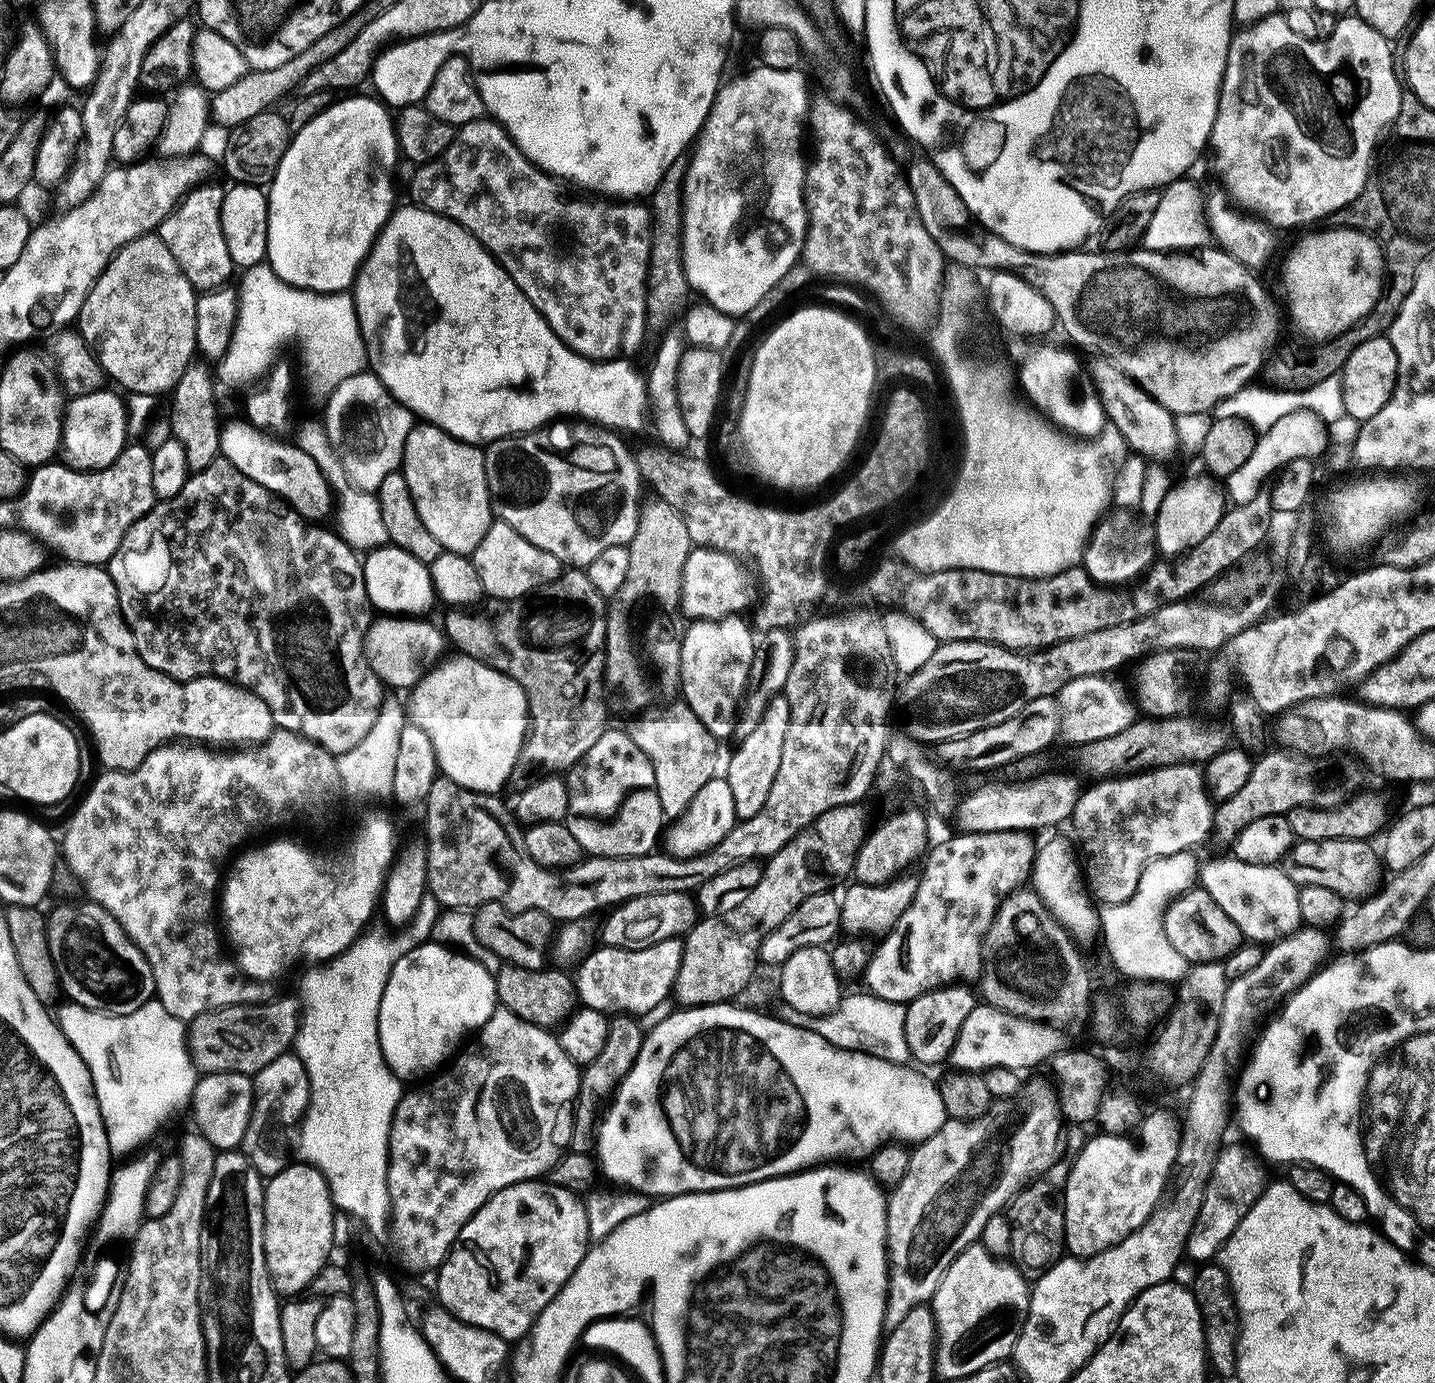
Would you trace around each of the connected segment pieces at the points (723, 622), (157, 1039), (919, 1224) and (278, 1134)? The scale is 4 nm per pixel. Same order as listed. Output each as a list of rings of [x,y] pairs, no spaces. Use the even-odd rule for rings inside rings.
[[[733,614],[718,620],[693,619],[682,632],[680,642],[680,687],[684,700],[688,703],[687,711],[696,716],[706,726],[711,736],[723,738],[730,732],[737,731],[738,709],[741,707],[740,695],[745,695],[753,675],[752,663],[756,660],[756,644],[752,641],[753,629],[743,620],[743,615]]]
[[[155,998],[138,1006],[134,1014],[121,1016],[92,1012],[71,1002],[59,1008],[60,1029],[90,1070],[109,1153],[127,1157],[132,1154],[127,1152],[146,1143],[179,1108],[189,1107],[198,1073],[188,1053],[185,1021],[174,1018]]]
[[[945,1119],[937,1132],[911,1149],[905,1176],[887,1197],[888,1305],[884,1311],[885,1325],[902,1322],[914,1306],[928,1304],[954,1258],[977,1243],[986,1222],[990,1222],[992,1216],[964,1216],[972,1198],[974,1136],[978,1134],[980,1132],[974,1132],[974,1122]]]
[[[291,1051],[282,1053],[270,1066],[262,1066],[262,1070],[254,1077],[254,1095],[252,1113],[246,1126],[246,1134],[242,1151],[249,1162],[259,1170],[261,1177],[277,1176],[290,1163],[288,1157],[288,1131],[295,1129],[303,1121],[304,1112],[308,1108],[310,1098],[310,1082],[306,1074],[306,1066],[299,1056]]]

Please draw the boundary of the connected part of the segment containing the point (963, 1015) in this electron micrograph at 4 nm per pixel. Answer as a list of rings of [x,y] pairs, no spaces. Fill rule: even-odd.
[[[945,986],[935,988],[932,992],[924,992],[906,1007],[906,1046],[909,1057],[917,1065],[940,1064],[952,1055],[958,1034],[962,1030],[962,1022],[970,1018],[970,1010],[974,1010],[978,1000],[968,986]]]

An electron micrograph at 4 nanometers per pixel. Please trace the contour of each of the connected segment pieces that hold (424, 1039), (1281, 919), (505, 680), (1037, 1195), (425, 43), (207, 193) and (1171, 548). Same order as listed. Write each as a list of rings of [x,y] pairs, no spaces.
[[[425,942],[412,948],[394,966],[378,1010],[380,1045],[390,1070],[396,1076],[407,1078],[416,1076],[419,1072],[431,1073],[439,1069],[457,1051],[455,1048],[459,1046],[460,1039],[467,1032],[475,1033],[479,1030],[497,1006],[496,977],[488,973],[479,961],[460,950],[433,942]]]
[[[1235,858],[1212,860],[1198,868],[1198,884],[1222,906],[1222,910],[1238,926],[1241,937],[1248,942],[1275,942],[1301,927],[1298,914],[1300,888],[1275,864],[1247,864]]]
[[[456,654],[453,655],[453,657],[453,660],[448,661],[446,664],[444,664],[445,662],[437,663],[435,667],[424,673],[424,676],[418,681],[416,687],[411,689],[410,696],[412,696],[412,701],[407,701],[406,712],[410,717],[411,723],[417,724],[418,727],[426,733],[426,738],[430,738],[430,746],[434,746],[437,769],[439,769],[443,775],[448,776],[454,782],[458,782],[458,786],[462,786],[463,788],[469,788],[475,792],[491,792],[496,794],[501,791],[499,788],[502,787],[503,784],[507,785],[509,781],[511,781],[512,771],[518,762],[518,754],[522,750],[522,746],[527,737],[530,727],[528,699],[524,693],[524,688],[518,686],[518,682],[514,682],[506,674],[502,674],[498,670],[486,666],[480,660],[471,660],[469,656],[463,654]]]
[[[1037,1178],[1025,1184],[1007,1205],[1006,1215],[1012,1243],[1010,1256],[1021,1269],[1039,1274],[1051,1268],[1065,1255],[1064,1210],[1047,1179]]]
[[[459,24],[457,28],[445,32],[428,32],[424,36],[404,38],[385,47],[377,55],[370,73],[370,84],[376,87],[375,95],[396,110],[407,108],[409,104],[420,104],[428,95],[430,82],[434,82],[438,70],[442,70],[442,62],[451,56],[467,57],[467,37],[466,24]]]
[[[205,182],[192,189],[172,213],[161,222],[158,234],[166,242],[166,250],[174,254],[174,262],[182,266],[182,274],[200,292],[211,292],[213,288],[223,288],[234,273],[230,250],[226,250],[226,238],[222,238],[222,202],[225,189],[213,182]]]
[[[1185,475],[1183,478],[1188,484],[1184,482],[1184,488],[1179,488],[1173,483],[1168,489],[1166,498],[1162,498],[1162,506],[1154,517],[1156,546],[1161,557],[1176,558],[1187,552],[1189,548],[1198,546],[1198,542],[1202,542],[1202,538],[1206,538],[1206,534],[1210,534],[1210,530],[1214,530],[1214,526],[1218,526],[1218,522],[1223,518],[1226,511],[1225,489],[1221,485],[1219,488],[1216,485],[1219,483],[1211,475],[1203,475]]]

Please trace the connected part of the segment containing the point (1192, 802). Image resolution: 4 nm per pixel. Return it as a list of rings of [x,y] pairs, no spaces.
[[[1178,764],[1153,768],[1119,778],[1104,778],[1093,784],[1096,784],[1093,788],[1088,788],[1085,792],[1083,789],[1077,795],[1070,825],[1076,831],[1074,840],[1082,857],[1082,875],[1086,887],[1093,901],[1101,905],[1126,902],[1138,890],[1138,882],[1150,861],[1188,852],[1195,844],[1200,844],[1207,838],[1208,831],[1213,831],[1214,804],[1197,765]]]

